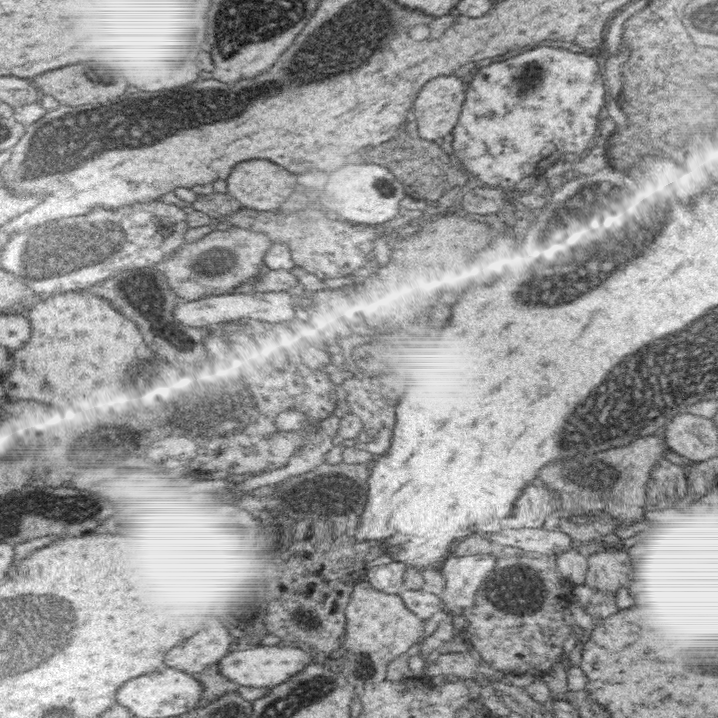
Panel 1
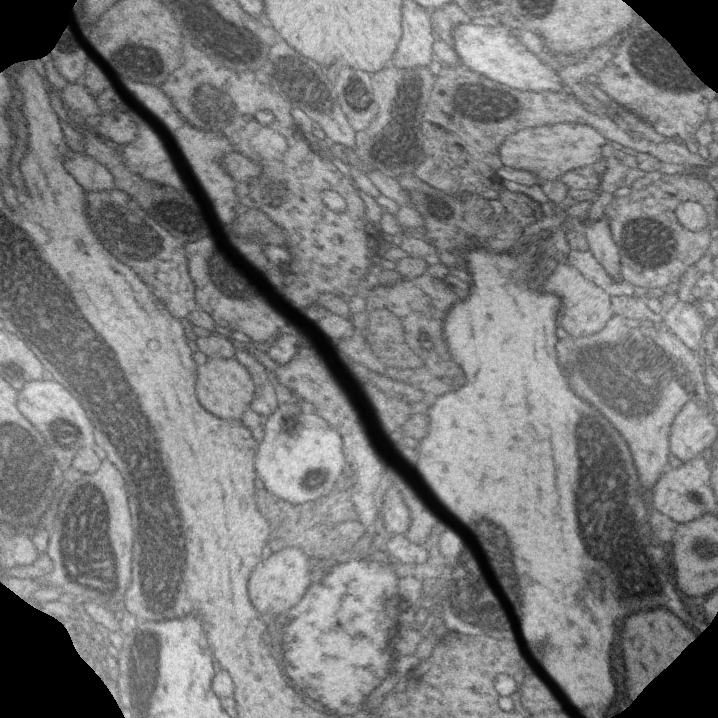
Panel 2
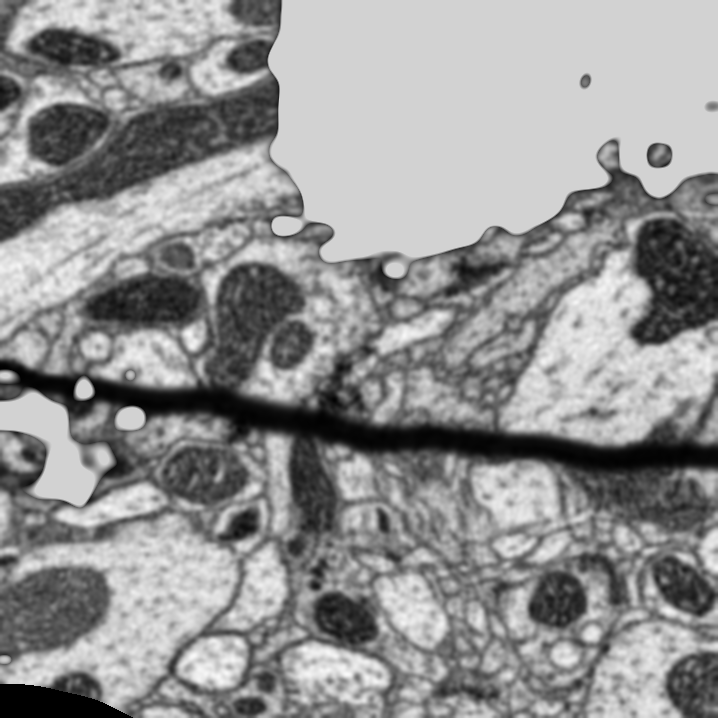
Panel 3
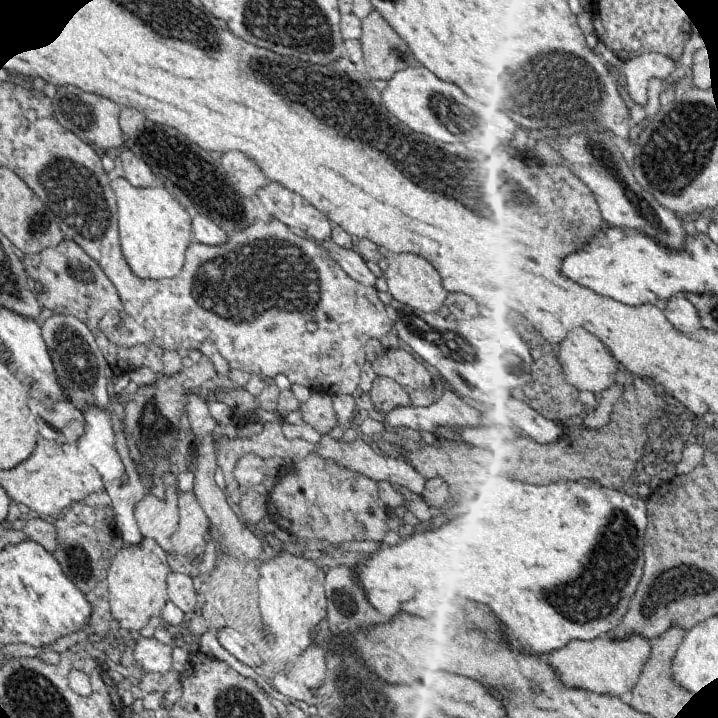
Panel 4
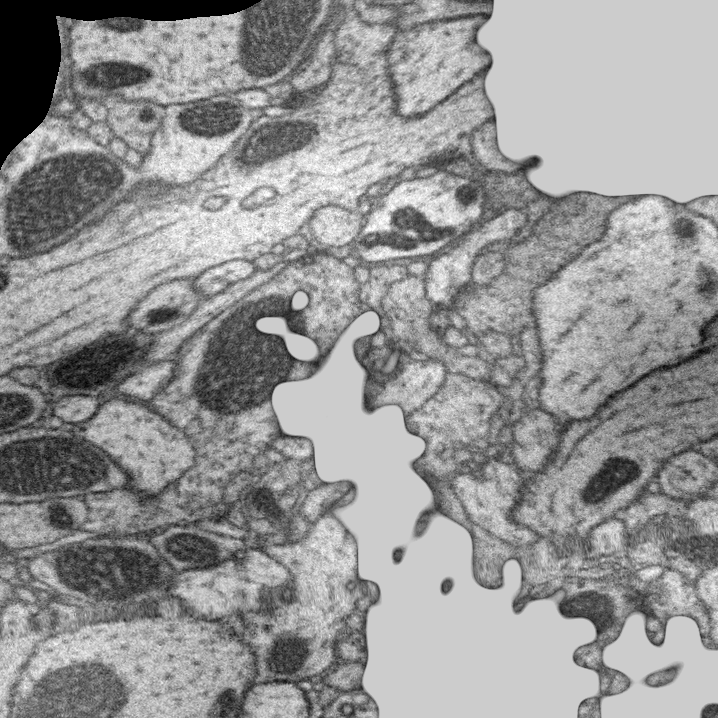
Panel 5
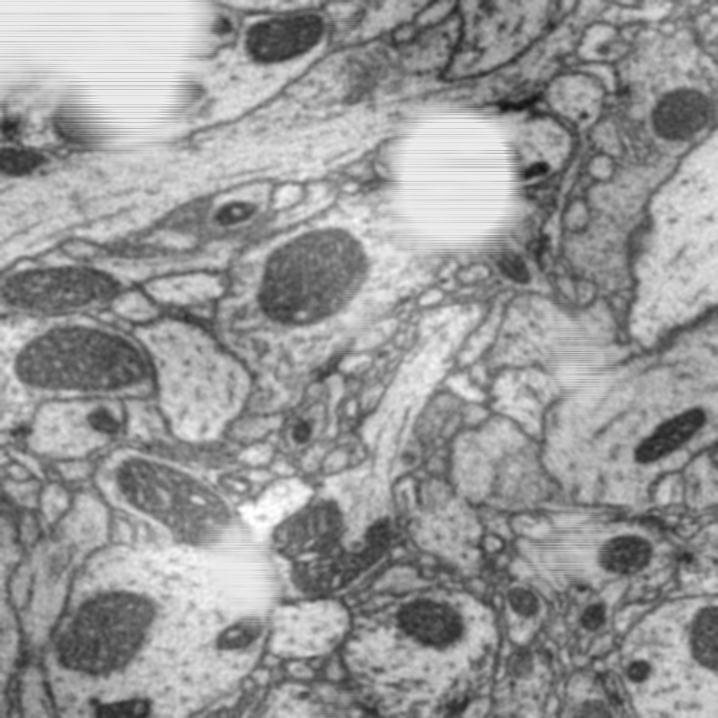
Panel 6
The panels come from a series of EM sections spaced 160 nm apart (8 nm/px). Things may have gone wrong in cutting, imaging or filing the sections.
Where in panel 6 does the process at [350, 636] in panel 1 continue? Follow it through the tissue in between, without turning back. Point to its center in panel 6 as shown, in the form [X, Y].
[443, 524]

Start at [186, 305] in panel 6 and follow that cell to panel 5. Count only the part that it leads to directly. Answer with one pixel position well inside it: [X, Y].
[146, 382]

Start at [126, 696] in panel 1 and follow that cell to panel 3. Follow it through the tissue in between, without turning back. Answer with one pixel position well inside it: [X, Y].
[218, 663]

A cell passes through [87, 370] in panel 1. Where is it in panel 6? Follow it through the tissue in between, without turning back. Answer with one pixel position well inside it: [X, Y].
[199, 387]

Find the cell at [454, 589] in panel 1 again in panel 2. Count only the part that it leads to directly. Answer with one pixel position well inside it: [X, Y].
[603, 247]

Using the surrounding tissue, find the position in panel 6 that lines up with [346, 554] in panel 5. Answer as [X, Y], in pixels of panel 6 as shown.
[380, 472]

